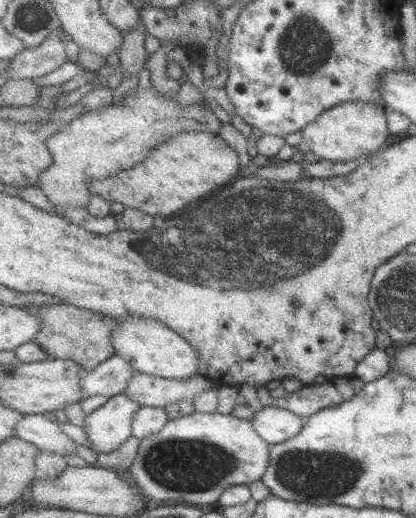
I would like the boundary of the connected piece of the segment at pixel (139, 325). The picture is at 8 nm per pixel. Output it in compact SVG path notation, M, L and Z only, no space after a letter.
M135 315L117 322L121 326L112 334L115 354L125 357L137 371L170 379L191 378L200 374L200 354L196 347L163 322L144 316L135 318Z

